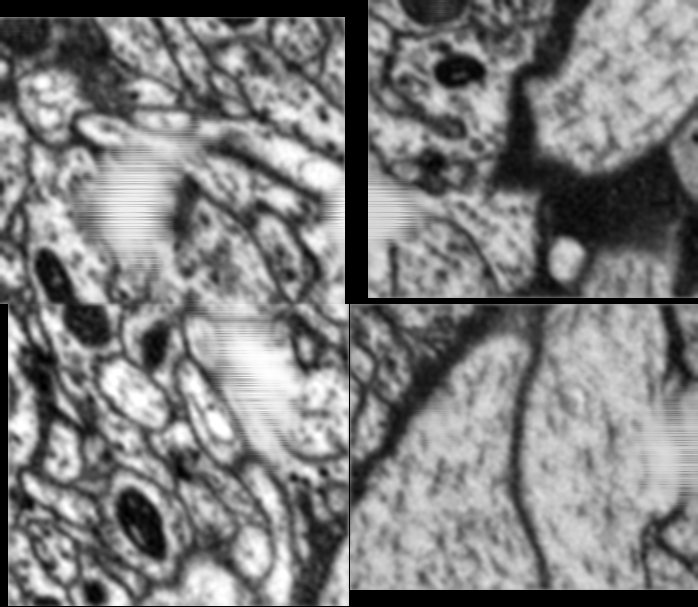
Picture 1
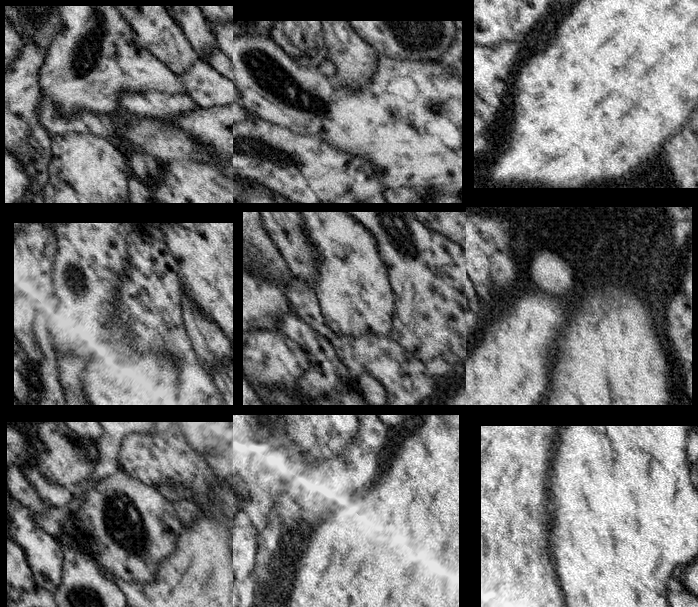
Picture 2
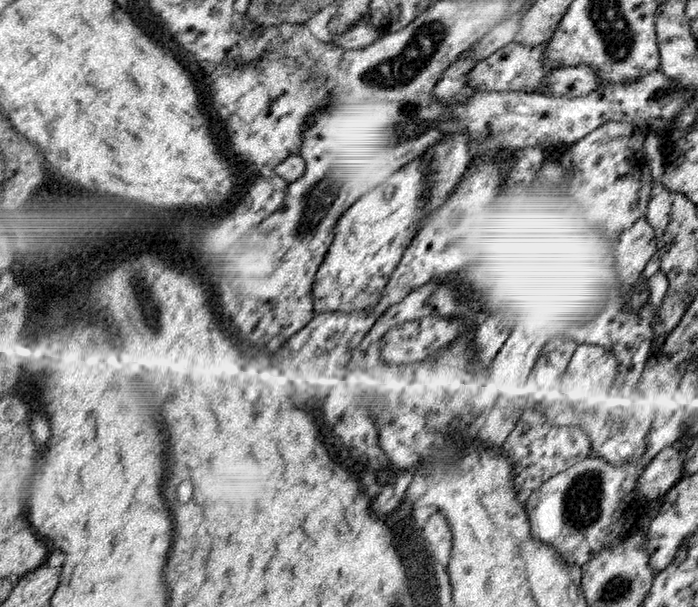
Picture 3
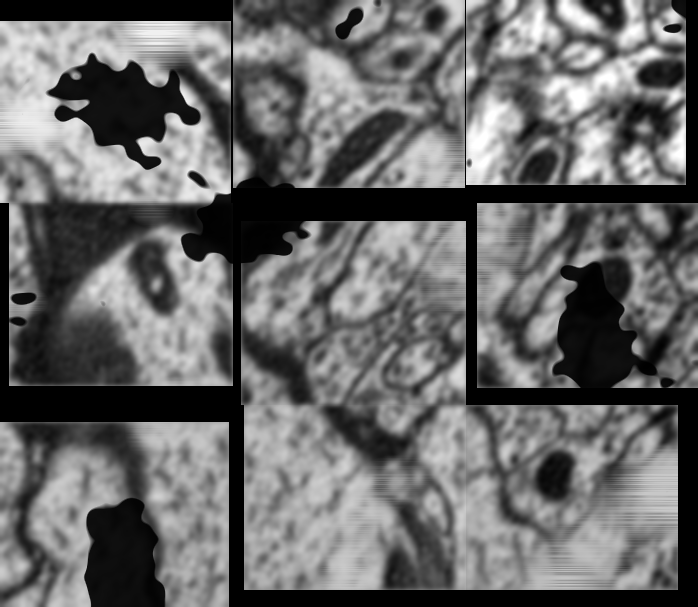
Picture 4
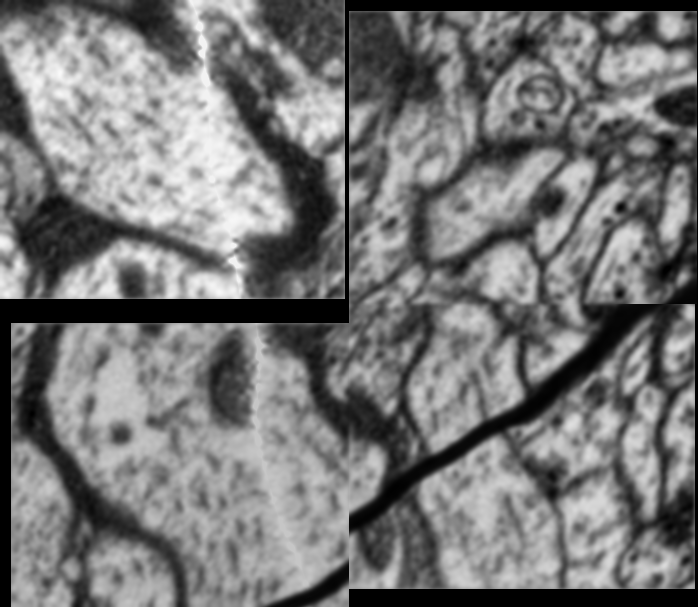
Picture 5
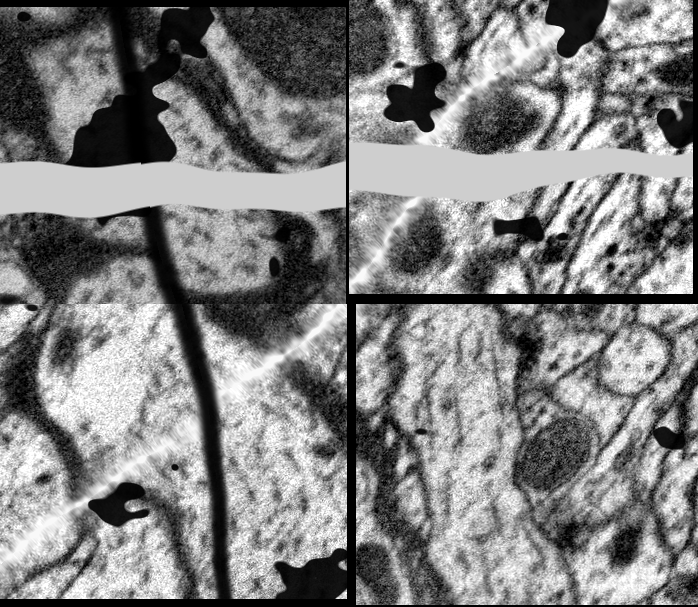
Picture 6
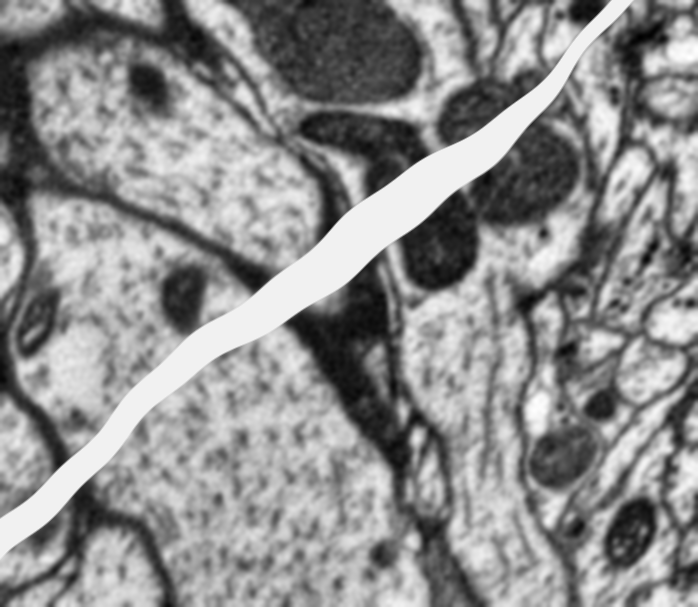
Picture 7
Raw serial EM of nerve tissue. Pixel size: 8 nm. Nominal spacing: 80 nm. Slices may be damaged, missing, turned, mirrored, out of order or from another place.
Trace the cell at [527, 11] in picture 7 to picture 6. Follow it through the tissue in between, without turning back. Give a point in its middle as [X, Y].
[502, 38]

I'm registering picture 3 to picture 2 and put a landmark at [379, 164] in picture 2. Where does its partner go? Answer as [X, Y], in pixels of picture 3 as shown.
[315, 137]

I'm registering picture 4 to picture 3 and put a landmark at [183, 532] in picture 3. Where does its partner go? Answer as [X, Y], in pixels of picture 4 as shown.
[172, 548]

